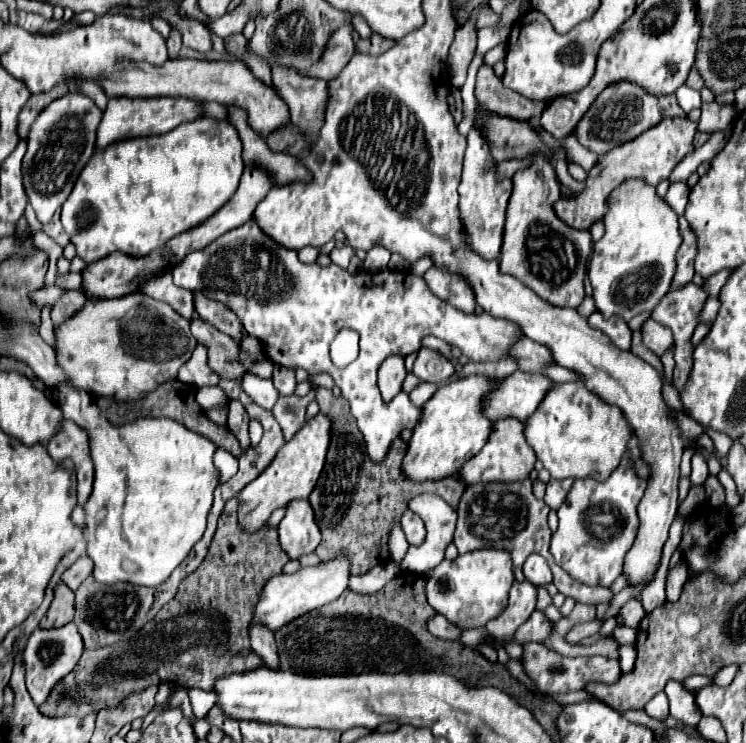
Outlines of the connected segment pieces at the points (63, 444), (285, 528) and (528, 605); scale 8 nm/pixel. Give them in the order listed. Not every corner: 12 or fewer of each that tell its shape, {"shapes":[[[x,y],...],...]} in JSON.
{"shapes":[[[64,422],[48,442],[54,460],[70,458],[78,476],[78,504],[90,498],[94,466],[88,434]],[[294,500],[278,524],[282,550],[298,560],[322,536],[308,500]],[[514,582],[506,610],[486,624],[492,636],[514,636],[534,612],[538,592]]]}

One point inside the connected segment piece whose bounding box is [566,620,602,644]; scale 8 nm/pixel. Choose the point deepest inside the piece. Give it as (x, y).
(580, 631)

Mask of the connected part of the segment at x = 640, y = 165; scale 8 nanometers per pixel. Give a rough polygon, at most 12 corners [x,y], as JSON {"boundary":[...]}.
{"boundary":[[662,120],[610,150],[588,172],[586,188],[558,200],[570,228],[590,230],[608,196],[636,178],[658,186],[694,150],[698,124]]}

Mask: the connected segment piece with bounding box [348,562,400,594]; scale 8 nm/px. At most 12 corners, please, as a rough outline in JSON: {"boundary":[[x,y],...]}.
{"boundary":[[394,562],[374,566],[366,574],[350,576],[348,588],[374,594],[400,568]]}

